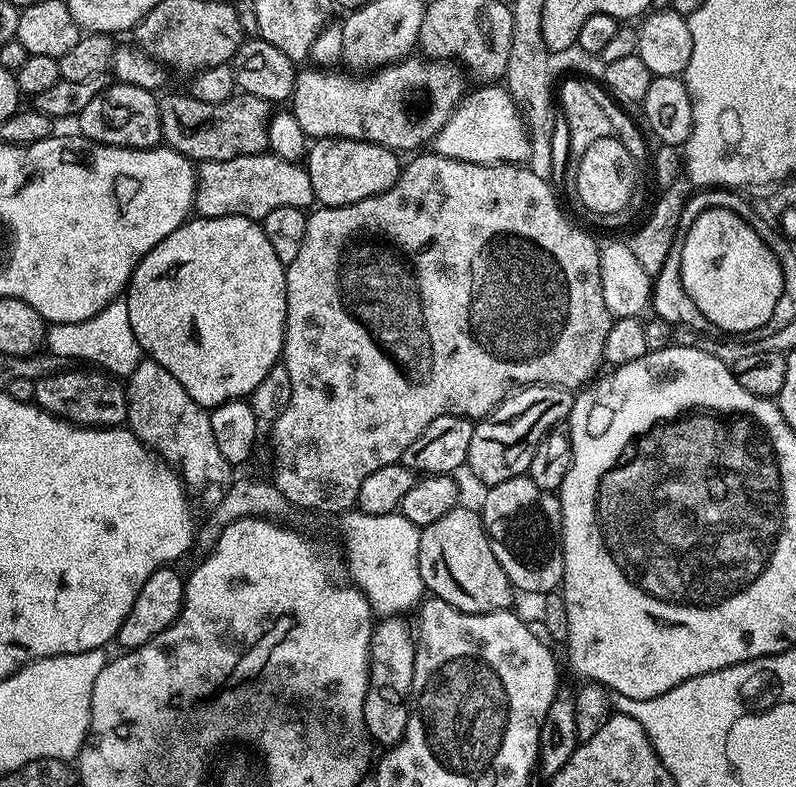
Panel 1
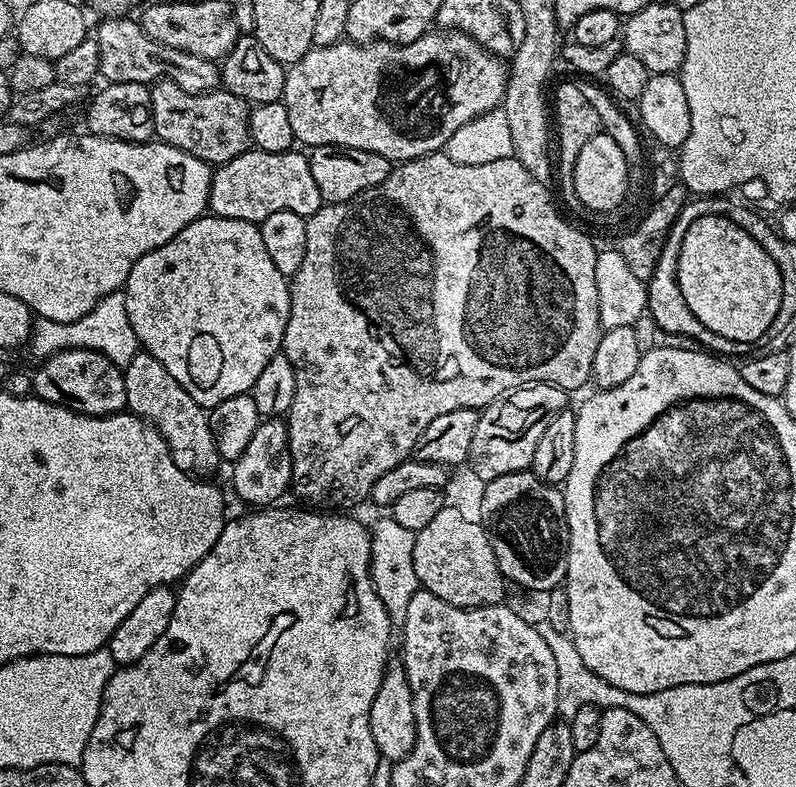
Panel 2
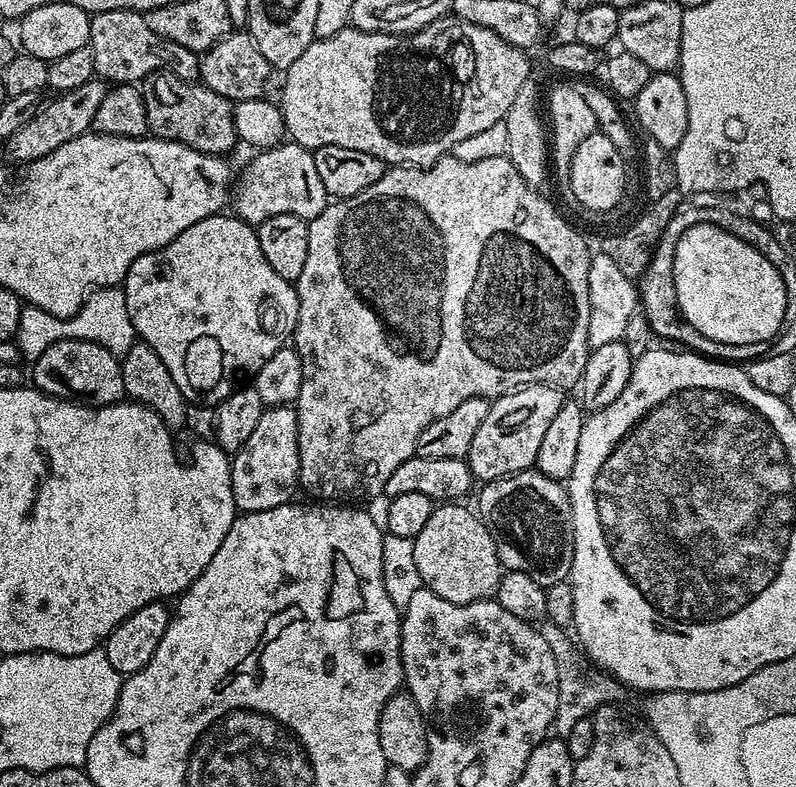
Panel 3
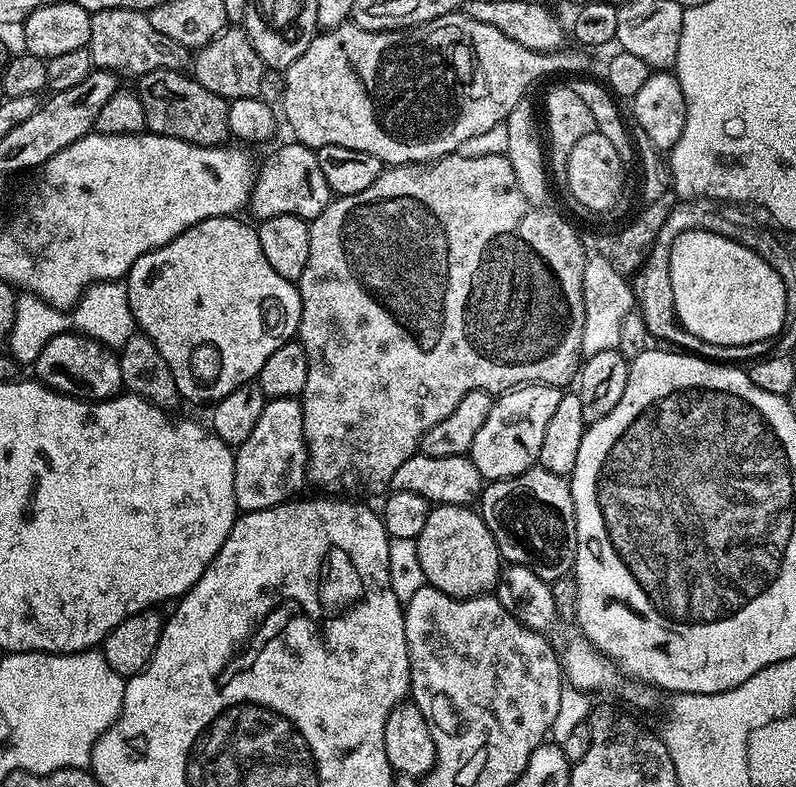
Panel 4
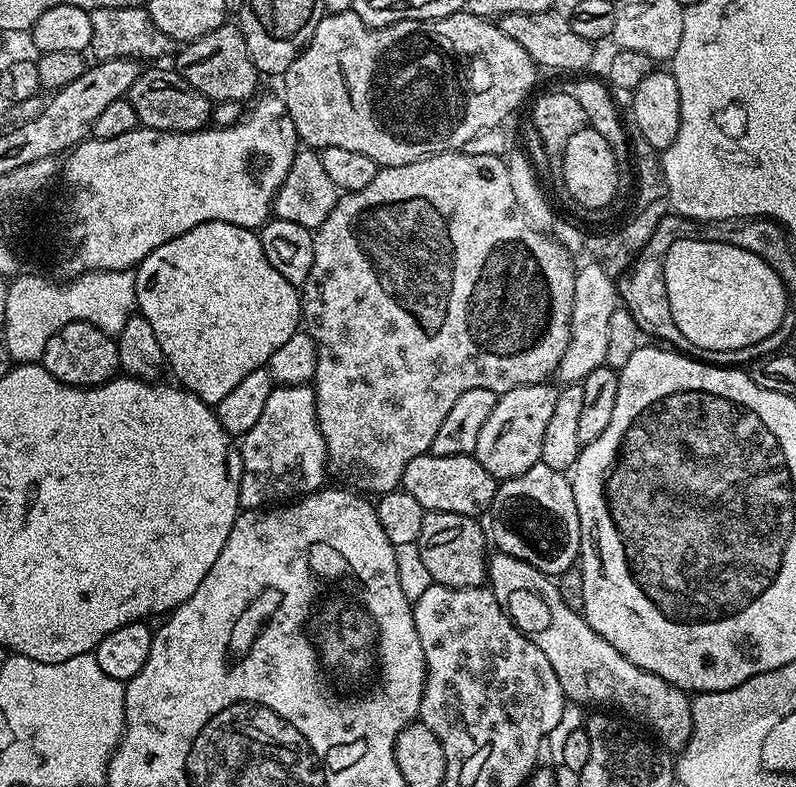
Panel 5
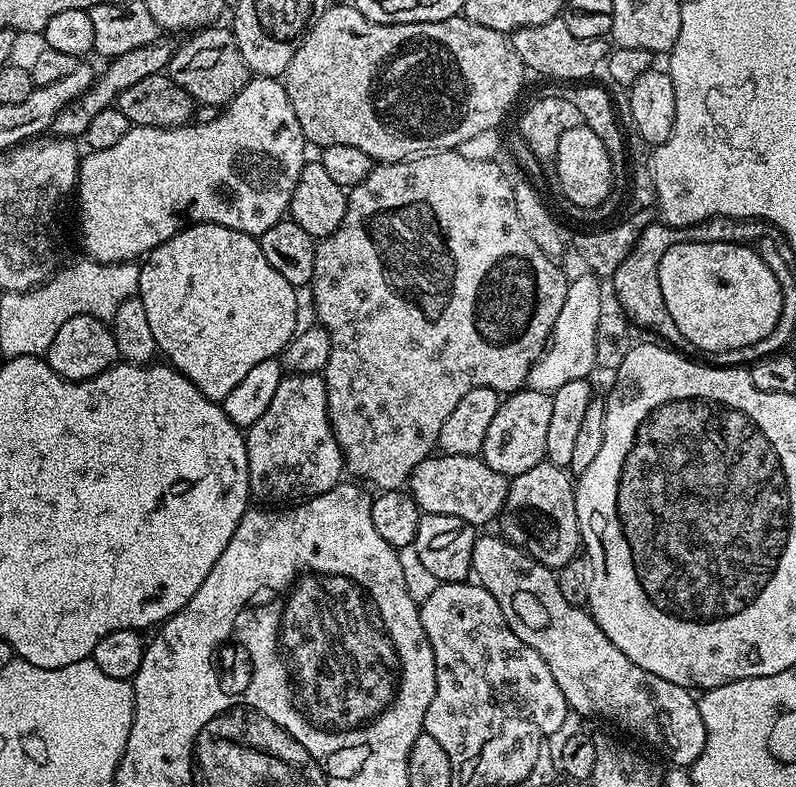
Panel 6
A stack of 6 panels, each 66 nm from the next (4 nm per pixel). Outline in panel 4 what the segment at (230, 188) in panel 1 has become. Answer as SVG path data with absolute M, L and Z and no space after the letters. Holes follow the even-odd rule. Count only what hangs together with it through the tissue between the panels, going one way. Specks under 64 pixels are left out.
M291 143L282 145L272 161L261 172L259 169L250 201L250 212L256 215L257 221L290 214L301 216L310 222L315 216L322 214L322 210L326 210L330 193L326 186L326 178L318 166L315 151L302 143Z

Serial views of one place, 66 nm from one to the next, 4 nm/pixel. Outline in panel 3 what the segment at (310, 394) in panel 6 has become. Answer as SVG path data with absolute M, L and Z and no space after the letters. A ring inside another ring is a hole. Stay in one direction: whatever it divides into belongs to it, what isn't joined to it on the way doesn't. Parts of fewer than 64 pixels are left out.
M292 406L265 407L258 427L250 433L246 446L231 457L230 486L238 502L288 502L300 488L300 455L298 454L298 418Z

